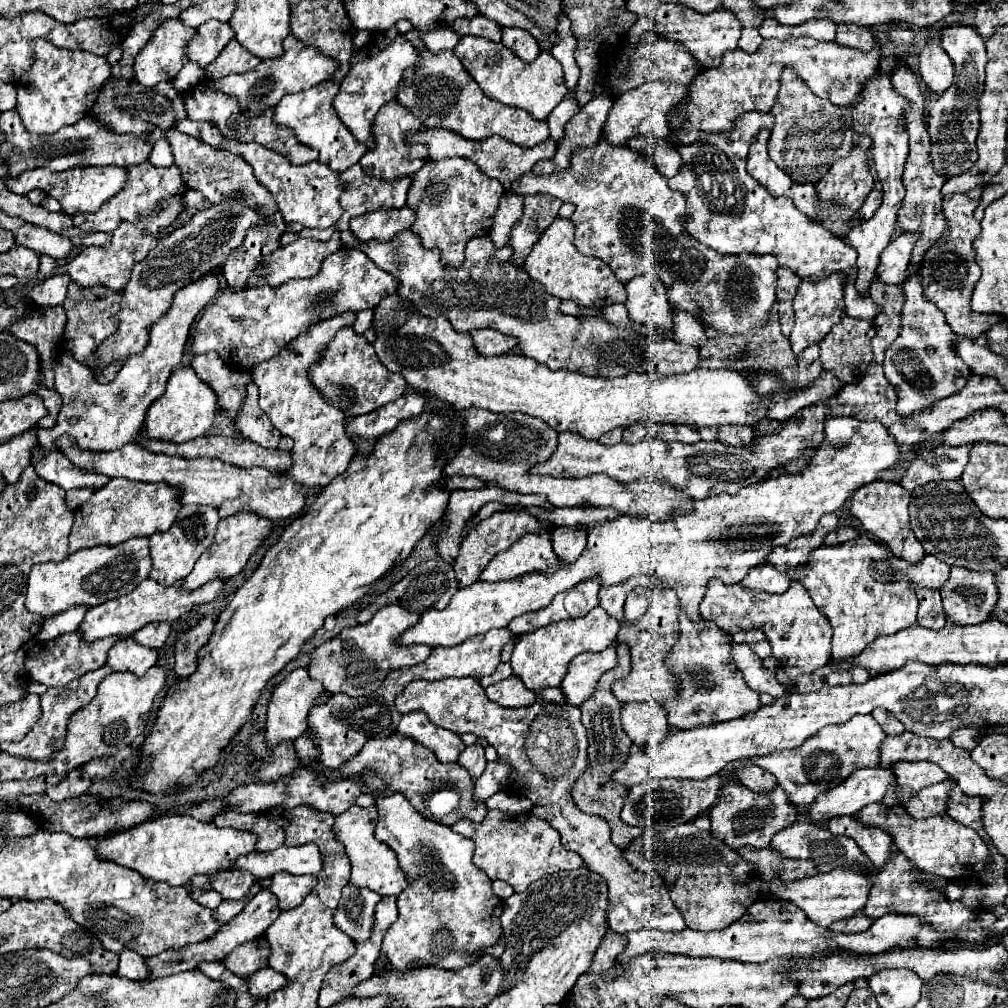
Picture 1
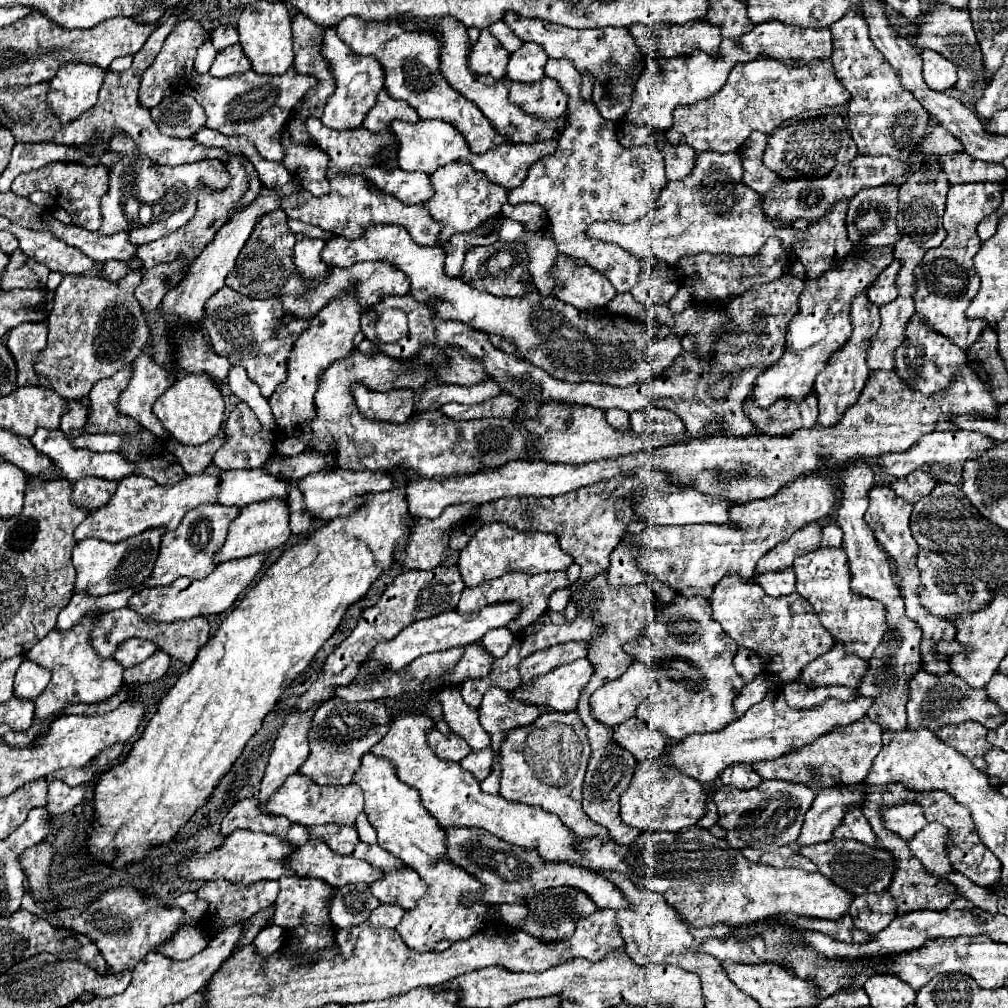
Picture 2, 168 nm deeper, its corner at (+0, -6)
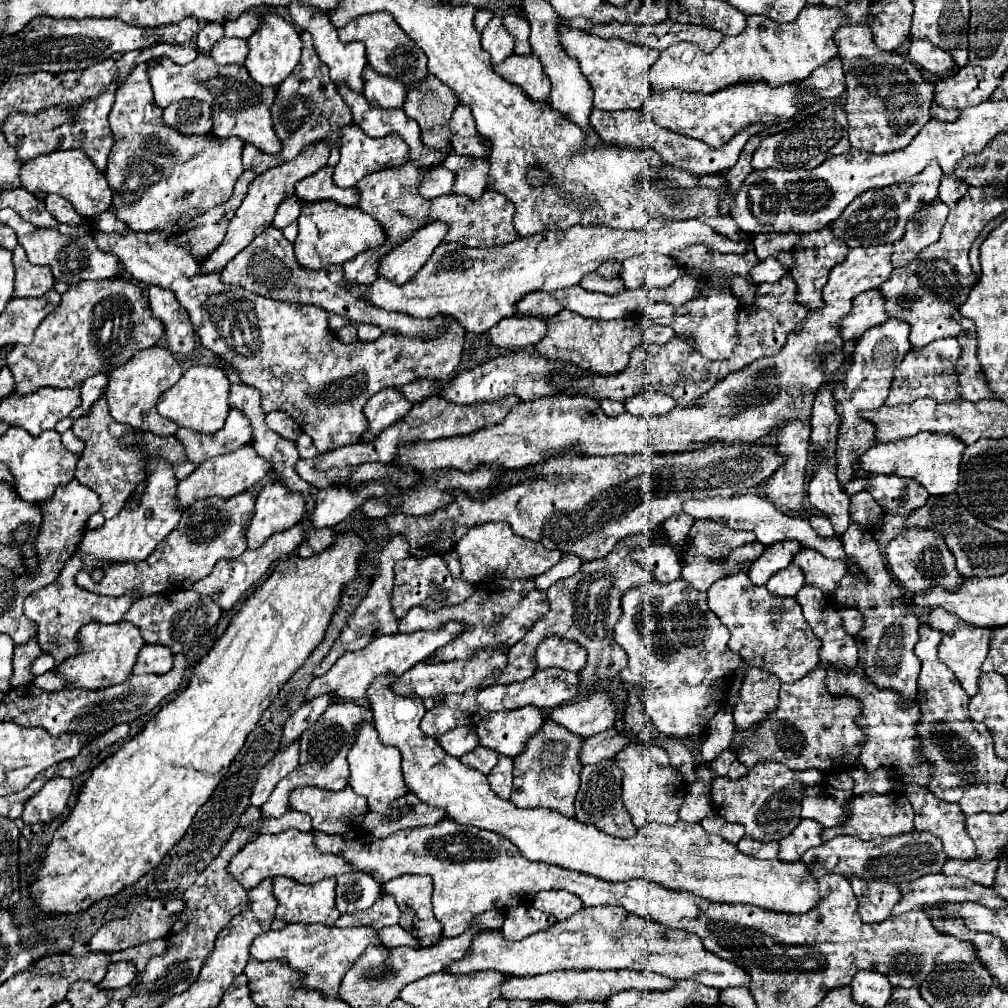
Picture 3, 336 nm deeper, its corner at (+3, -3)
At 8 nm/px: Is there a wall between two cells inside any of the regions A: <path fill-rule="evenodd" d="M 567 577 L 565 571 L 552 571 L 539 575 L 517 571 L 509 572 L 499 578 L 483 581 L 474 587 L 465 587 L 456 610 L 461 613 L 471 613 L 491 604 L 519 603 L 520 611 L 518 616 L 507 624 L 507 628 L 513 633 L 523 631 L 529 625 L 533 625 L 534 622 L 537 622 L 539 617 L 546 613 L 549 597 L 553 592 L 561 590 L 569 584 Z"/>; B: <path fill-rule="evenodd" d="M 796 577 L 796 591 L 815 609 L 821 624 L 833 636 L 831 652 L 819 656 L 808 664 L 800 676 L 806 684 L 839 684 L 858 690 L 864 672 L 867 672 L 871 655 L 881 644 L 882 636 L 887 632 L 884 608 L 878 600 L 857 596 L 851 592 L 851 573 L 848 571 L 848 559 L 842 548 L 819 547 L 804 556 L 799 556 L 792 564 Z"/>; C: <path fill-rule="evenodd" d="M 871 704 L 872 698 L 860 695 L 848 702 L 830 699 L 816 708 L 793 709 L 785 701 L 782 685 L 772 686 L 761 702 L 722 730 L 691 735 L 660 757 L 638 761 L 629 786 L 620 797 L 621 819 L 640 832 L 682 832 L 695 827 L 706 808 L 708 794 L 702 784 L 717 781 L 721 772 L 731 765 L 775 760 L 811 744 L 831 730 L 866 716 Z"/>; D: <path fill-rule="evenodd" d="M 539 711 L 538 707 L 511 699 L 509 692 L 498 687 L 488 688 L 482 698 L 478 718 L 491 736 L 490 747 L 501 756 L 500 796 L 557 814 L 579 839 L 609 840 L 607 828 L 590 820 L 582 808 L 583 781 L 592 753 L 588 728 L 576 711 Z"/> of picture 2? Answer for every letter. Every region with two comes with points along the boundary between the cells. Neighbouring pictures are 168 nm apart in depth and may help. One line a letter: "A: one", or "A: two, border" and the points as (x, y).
A: one
B: two, border (834, 639), (836, 638), (842, 643), (844, 650), (848, 654), (859, 655), (866, 660)
C: two, border (660, 756), (673, 767), (685, 771), (701, 785)
D: two, border (540, 714), (529, 726), (515, 728), (502, 741), (500, 750)

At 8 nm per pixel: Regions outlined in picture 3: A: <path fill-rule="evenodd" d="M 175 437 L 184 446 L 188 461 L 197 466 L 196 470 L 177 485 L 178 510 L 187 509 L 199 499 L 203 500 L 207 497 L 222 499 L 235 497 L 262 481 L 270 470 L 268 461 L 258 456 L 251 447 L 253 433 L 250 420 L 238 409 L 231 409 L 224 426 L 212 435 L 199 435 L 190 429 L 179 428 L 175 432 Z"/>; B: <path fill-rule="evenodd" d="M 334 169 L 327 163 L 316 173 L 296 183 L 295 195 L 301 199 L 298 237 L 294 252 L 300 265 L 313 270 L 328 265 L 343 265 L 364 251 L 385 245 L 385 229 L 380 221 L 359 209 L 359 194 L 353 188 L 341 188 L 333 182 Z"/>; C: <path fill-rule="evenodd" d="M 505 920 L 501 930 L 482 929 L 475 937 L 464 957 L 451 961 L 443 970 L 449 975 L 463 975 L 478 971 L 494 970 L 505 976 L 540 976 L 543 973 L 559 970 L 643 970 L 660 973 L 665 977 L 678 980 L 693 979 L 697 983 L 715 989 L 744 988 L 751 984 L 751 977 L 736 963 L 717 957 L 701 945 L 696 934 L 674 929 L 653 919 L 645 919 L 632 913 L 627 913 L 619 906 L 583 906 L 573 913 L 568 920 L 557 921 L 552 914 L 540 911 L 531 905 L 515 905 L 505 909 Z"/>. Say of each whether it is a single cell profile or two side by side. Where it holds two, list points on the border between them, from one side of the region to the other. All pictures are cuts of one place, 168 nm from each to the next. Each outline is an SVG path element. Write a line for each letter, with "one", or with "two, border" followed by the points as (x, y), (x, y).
A: two, border (249, 445), (243, 445), (231, 452), (207, 458), (197, 466)
B: two, border (302, 203), (304, 201), (326, 199), (356, 206)
C: two, border (557, 922), (517, 940), (510, 940), (501, 932), (501, 929)

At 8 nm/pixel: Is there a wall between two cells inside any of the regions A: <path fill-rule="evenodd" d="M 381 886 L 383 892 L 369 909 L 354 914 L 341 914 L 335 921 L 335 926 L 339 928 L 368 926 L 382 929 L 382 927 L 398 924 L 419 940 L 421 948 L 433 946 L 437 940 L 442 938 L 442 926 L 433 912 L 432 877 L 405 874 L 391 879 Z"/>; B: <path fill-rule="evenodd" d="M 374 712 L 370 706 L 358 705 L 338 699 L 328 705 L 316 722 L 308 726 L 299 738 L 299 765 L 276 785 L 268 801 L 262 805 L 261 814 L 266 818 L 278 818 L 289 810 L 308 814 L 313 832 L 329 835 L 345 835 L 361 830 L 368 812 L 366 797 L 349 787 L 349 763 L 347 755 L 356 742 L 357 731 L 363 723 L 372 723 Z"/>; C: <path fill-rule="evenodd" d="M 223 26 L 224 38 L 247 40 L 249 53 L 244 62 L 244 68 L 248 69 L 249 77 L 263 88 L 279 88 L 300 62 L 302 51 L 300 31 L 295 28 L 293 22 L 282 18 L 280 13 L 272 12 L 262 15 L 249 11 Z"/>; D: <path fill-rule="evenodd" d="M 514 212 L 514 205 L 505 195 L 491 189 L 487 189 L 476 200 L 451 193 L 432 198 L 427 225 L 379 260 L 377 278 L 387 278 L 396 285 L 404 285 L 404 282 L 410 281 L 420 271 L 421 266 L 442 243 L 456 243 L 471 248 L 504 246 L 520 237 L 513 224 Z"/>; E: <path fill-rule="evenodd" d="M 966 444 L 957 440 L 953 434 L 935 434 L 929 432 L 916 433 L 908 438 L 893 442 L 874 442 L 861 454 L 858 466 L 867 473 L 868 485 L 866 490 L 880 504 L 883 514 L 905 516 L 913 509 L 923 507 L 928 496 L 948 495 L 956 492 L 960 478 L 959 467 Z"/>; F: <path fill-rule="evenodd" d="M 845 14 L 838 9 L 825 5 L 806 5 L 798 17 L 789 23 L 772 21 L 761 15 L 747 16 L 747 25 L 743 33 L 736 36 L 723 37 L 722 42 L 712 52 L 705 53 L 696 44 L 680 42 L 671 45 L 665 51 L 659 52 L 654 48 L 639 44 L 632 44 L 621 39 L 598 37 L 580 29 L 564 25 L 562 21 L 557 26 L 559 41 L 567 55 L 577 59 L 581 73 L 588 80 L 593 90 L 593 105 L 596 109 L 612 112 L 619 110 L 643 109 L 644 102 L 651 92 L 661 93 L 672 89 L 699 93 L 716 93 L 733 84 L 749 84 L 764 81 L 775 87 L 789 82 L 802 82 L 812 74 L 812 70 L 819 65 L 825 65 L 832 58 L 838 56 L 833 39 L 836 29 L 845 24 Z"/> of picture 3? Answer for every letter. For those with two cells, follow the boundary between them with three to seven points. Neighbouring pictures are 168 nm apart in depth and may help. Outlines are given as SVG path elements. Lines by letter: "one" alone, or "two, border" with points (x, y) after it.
A: two, border (383, 892), (388, 893), (399, 908), (398, 923)
B: two, border (348, 786), (339, 790), (329, 790), (312, 785), (297, 787), (288, 796), (289, 809)
C: two, border (259, 14), (257, 27), (247, 40)
D: two, border (427, 223), (439, 220), (447, 227), (442, 239), (443, 242)
E: two, border (868, 474), (895, 474), (903, 478), (914, 479), (929, 495)
F: two, border (659, 52), (647, 74), (651, 91)

